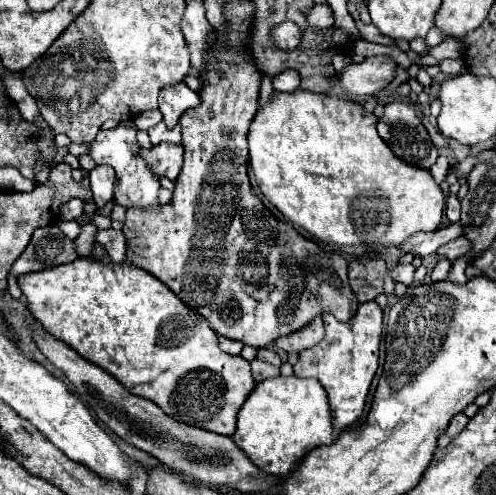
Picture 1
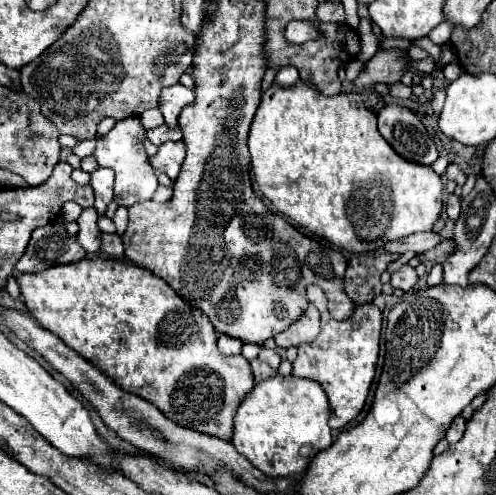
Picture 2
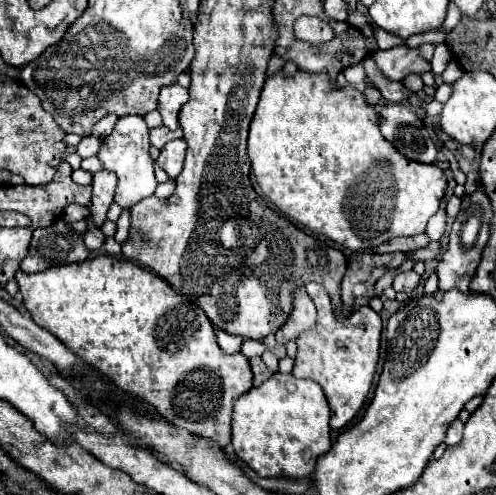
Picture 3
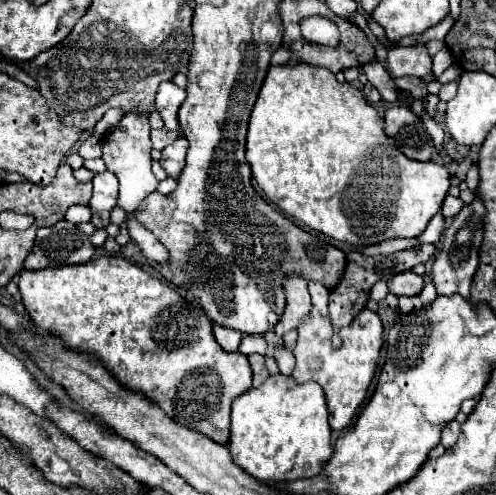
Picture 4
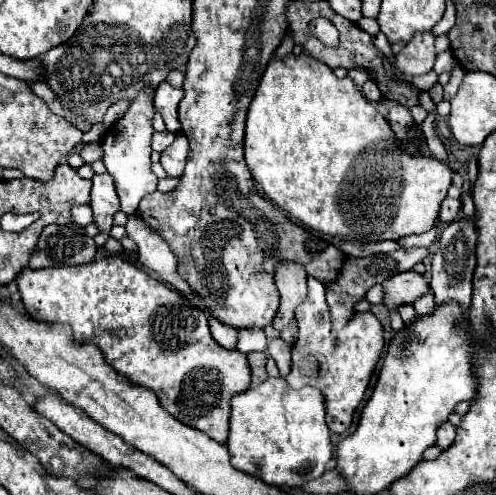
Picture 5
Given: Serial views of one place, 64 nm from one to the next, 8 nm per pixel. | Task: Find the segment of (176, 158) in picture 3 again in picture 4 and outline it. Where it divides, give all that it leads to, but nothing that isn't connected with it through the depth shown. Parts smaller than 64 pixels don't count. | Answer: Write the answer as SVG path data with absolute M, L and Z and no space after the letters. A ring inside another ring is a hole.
M178 138L172 142L172 146L166 146L162 150L162 158L160 164L162 168L168 172L170 178L178 178L182 168L184 168L184 158L186 158L186 150L188 150L188 140L186 138Z

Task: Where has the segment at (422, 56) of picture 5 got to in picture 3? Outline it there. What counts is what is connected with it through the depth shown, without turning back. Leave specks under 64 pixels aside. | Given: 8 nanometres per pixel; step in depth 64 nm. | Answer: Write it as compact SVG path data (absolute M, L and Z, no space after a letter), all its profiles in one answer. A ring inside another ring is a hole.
M408 46L378 50L374 52L374 60L390 80L402 80L408 74L430 72L430 62L424 60L418 50L412 50Z

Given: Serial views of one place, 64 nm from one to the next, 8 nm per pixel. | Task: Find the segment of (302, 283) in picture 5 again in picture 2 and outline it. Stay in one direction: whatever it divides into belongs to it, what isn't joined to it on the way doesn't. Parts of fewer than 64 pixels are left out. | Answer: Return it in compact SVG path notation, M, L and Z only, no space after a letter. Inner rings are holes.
M308 304L304 314L288 330L276 334L274 340L278 346L290 348L290 346L298 346L300 342L316 338L318 332L320 332L320 312L312 304Z

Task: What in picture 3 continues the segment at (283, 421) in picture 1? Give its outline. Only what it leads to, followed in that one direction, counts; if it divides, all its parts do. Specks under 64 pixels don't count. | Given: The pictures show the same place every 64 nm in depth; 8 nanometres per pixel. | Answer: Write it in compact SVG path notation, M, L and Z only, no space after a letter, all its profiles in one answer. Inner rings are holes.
M276 372L272 378L268 378L262 386L258 388L252 388L248 390L246 394L242 394L236 402L234 402L234 410L232 410L232 450L236 454L236 458L240 462L244 462L248 468L252 468L260 478L306 478L314 472L314 466L316 466L316 460L326 454L332 446L332 440L330 440L330 426L328 426L328 420L330 420L330 408L328 408L328 402L326 402L326 396L320 388L320 384L316 384L314 380L298 380L294 378L292 374L282 374L282 372Z

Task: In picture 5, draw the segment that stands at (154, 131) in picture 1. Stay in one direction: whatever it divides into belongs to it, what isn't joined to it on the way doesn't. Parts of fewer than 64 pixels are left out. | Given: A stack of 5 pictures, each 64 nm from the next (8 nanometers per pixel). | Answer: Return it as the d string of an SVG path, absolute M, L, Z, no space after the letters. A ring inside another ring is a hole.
M154 132L152 150L156 150L156 152L166 150L174 142L174 138L176 138L176 134L172 134L172 132Z

